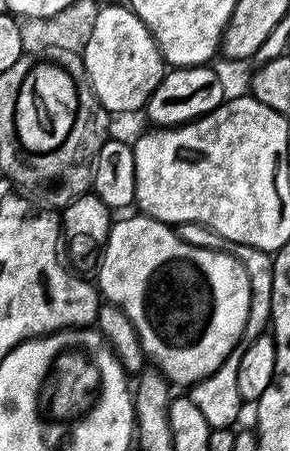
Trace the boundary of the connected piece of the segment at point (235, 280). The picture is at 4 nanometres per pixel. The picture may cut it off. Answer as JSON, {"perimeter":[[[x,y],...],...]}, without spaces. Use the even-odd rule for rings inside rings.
{"perimeter":[[[136,215],[137,217],[125,217],[114,220],[113,228],[109,230],[109,238],[101,251],[101,259],[95,270],[96,288],[99,290],[100,296],[104,298],[108,304],[118,305],[123,311],[123,315],[127,315],[127,319],[131,319],[131,323],[137,332],[139,343],[141,344],[141,352],[146,358],[149,357],[154,366],[165,376],[170,386],[185,385],[184,387],[192,387],[201,381],[207,375],[216,371],[227,359],[227,355],[231,355],[233,349],[238,348],[241,336],[245,330],[247,323],[247,311],[251,307],[251,283],[247,279],[247,271],[243,267],[243,263],[239,263],[231,255],[221,253],[218,249],[204,249],[203,247],[195,247],[191,243],[187,243],[177,234],[176,228],[172,225],[166,225],[164,221],[156,221],[153,217],[144,215]]]}

